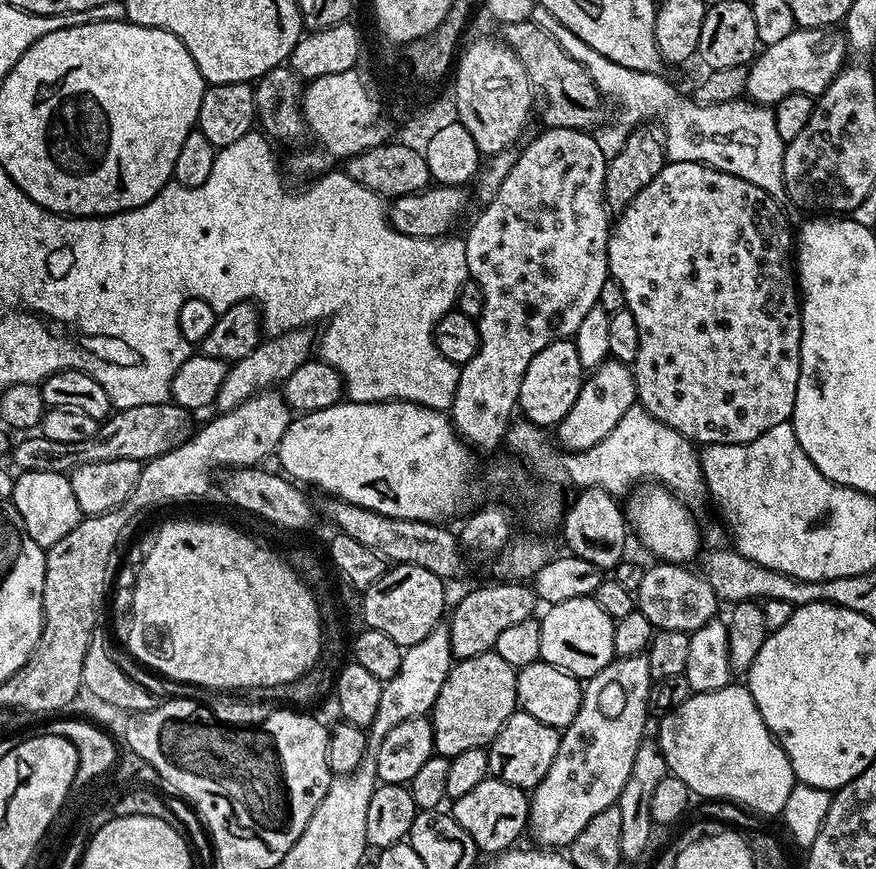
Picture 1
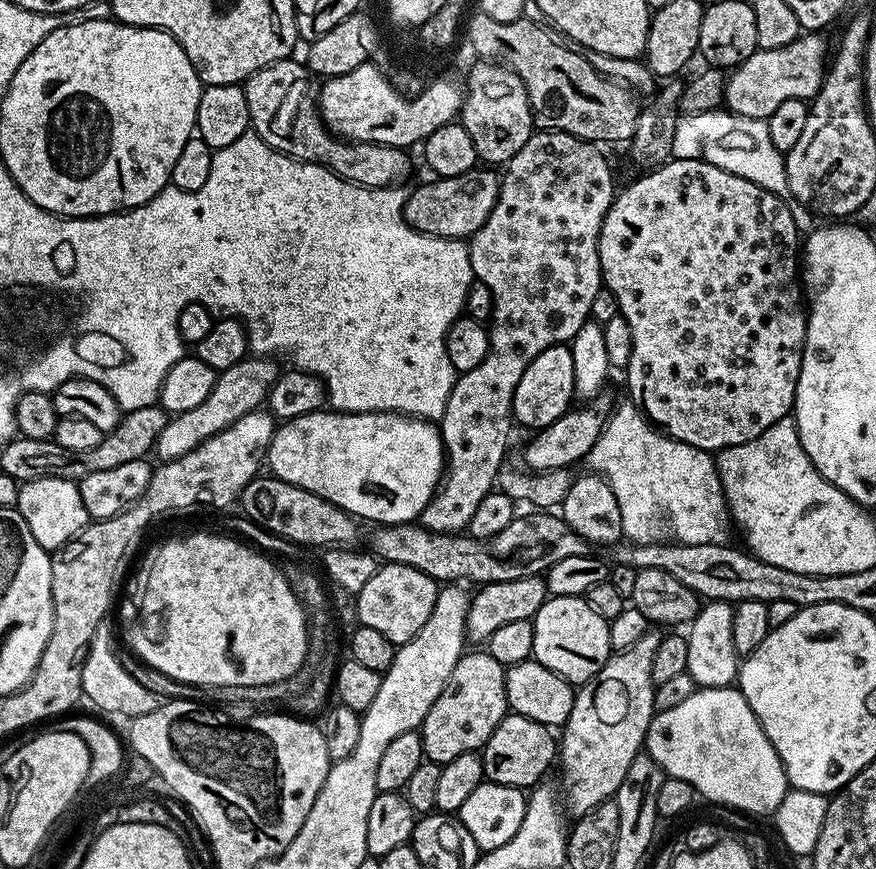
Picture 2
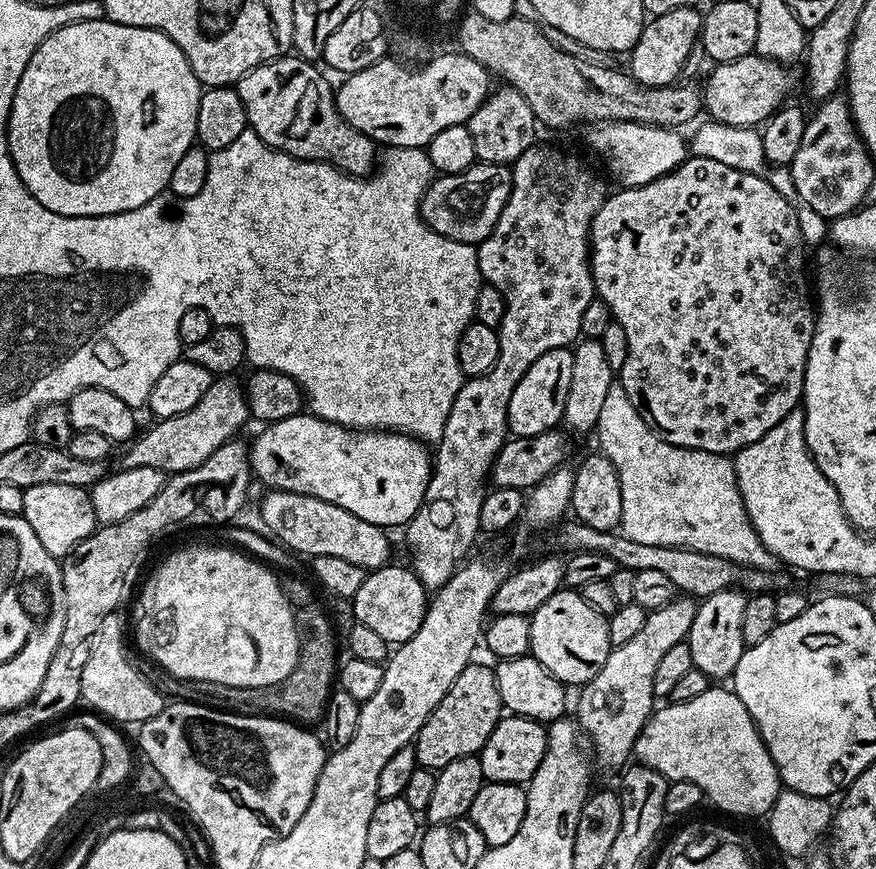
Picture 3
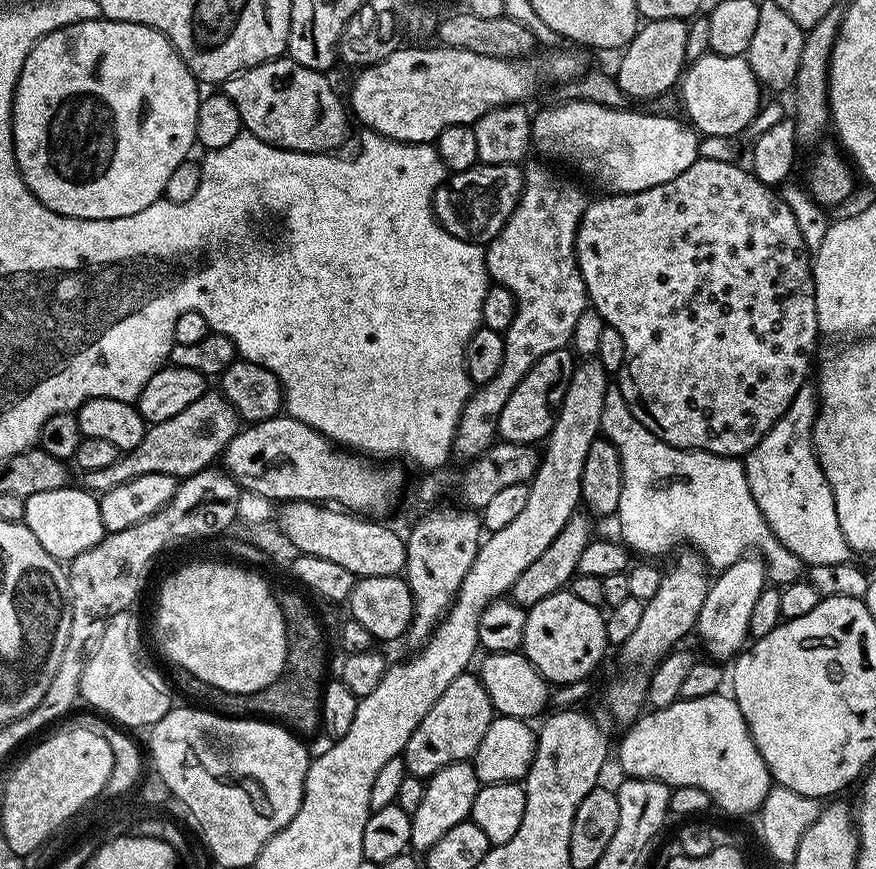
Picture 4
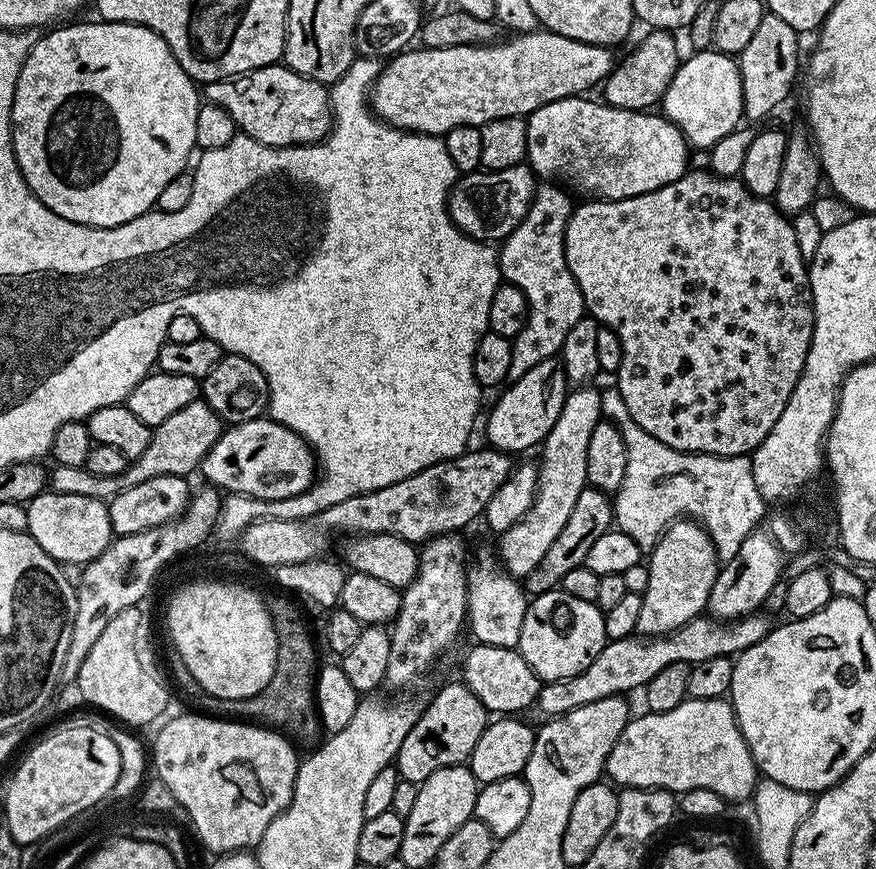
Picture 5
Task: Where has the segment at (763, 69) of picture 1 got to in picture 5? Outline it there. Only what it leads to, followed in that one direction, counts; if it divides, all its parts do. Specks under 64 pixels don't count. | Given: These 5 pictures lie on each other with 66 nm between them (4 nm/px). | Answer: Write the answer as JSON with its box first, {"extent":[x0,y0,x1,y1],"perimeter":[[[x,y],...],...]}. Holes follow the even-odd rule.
{"extent":[662,51,744,150],"perimeter":[[[693,51],[690,56],[681,63],[666,90],[662,115],[676,124],[693,149],[709,150],[744,120],[740,65],[727,52]]]}

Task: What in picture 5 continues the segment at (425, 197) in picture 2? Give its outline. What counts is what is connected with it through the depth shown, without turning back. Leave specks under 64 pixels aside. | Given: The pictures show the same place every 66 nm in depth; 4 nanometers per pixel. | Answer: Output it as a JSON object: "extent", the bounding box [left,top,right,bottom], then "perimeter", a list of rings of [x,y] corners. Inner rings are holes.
{"extent":[448,163,538,242],"perimeter":[[[527,163],[502,170],[477,170],[461,175],[448,193],[448,213],[456,225],[475,240],[503,242],[526,218],[536,193],[538,177]]]}

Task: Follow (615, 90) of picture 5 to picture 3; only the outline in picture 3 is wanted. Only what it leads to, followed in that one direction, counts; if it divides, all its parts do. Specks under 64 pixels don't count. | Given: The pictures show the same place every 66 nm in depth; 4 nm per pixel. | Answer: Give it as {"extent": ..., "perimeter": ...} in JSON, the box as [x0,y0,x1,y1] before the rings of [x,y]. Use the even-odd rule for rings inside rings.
{"extent":[630,7,704,88],"perimeter":[[[699,7],[679,8],[678,10],[666,10],[666,14],[652,16],[647,21],[638,38],[638,42],[632,47],[630,59],[632,68],[630,75],[642,86],[657,88],[667,84],[675,84],[681,79],[681,72],[690,57],[690,52],[696,41],[700,39],[700,27],[704,25],[704,18]]]}

